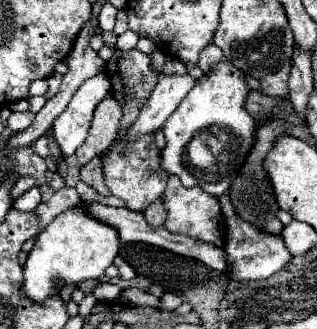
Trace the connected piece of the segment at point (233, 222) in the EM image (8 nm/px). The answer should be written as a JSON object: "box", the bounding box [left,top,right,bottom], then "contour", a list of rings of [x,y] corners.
{"box":[218,194,292,280],"contour":[[[224,194],[218,198],[222,212],[226,216],[226,244],[224,250],[228,254],[228,276],[236,278],[236,280],[262,280],[266,276],[276,274],[280,268],[284,268],[292,256],[288,252],[288,248],[284,246],[282,236],[266,236],[266,232],[258,232],[258,228],[254,228],[252,224],[246,224],[242,218],[238,218],[234,214],[234,206],[230,204],[230,198]]]}

